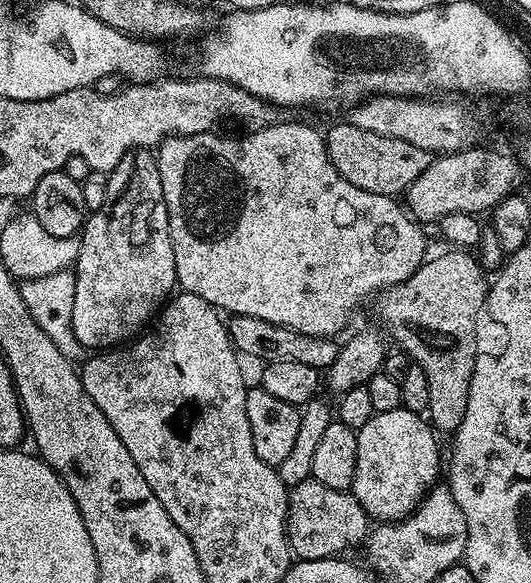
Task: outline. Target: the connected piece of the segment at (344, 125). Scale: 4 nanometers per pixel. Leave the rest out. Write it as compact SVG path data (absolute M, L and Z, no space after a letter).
M342 121L334 125L330 131L324 132L325 148L339 173L351 181L351 185L359 185L359 189L367 189L367 193L379 193L397 197L408 192L409 186L419 177L431 162L430 152L416 147L411 141L399 141L395 137L383 137L379 133L367 133L367 129L359 129L355 124Z

